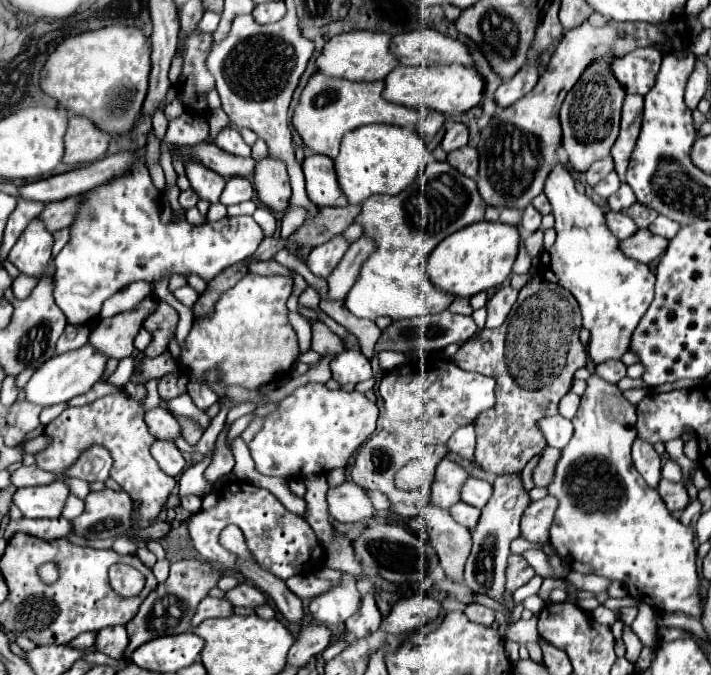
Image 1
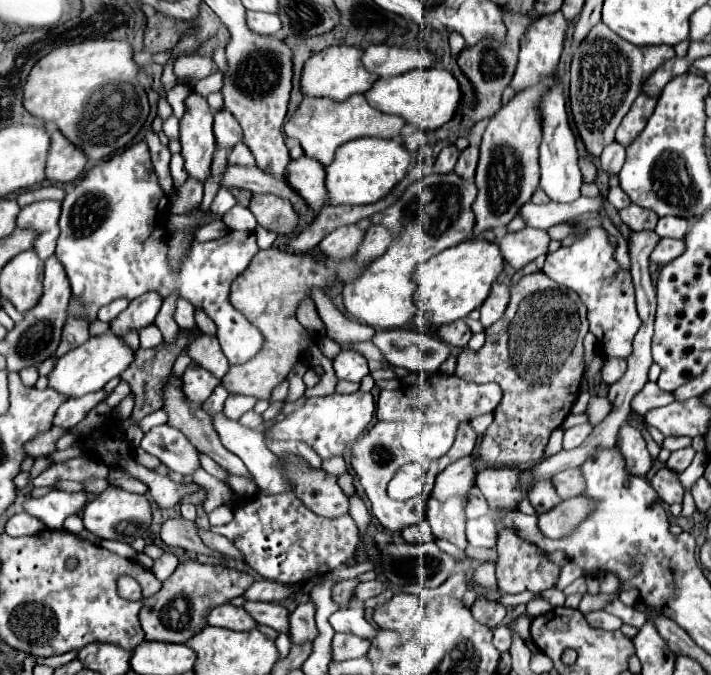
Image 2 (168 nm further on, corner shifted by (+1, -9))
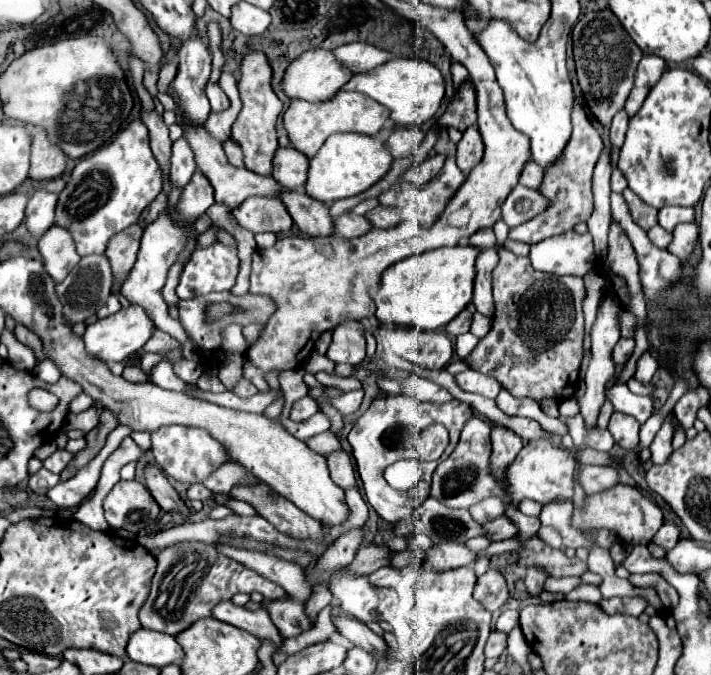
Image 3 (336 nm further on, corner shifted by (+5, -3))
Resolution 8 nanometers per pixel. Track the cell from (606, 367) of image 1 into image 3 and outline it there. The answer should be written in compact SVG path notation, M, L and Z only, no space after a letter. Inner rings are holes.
M621 338L613 350L613 358L617 364L625 364L631 354L633 354L633 348L635 348L635 340L633 338Z

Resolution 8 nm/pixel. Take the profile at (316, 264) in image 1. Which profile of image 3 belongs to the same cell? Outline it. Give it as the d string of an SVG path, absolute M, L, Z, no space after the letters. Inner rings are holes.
M343 214L335 220L335 232L343 238L357 238L363 236L371 230L371 222L365 216L357 216L357 214Z

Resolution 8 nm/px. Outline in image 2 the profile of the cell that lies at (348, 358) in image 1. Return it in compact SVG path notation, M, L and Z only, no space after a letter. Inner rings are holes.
M341 350L335 356L333 370L339 380L349 380L349 382L361 382L361 378L369 374L367 360L357 352L345 352L345 350Z

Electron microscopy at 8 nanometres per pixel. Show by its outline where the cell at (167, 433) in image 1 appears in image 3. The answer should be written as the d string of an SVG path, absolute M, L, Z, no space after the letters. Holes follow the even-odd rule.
M163 426L155 430L151 434L151 454L167 476L189 486L203 482L211 472L229 460L229 450L217 438L203 428L191 426Z

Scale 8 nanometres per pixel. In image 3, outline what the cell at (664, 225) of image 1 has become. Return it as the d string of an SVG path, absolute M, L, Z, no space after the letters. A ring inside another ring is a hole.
M669 206L669 208L663 208L659 210L659 224L673 232L677 224L683 224L683 222L695 222L695 210L693 208L675 208L675 206Z

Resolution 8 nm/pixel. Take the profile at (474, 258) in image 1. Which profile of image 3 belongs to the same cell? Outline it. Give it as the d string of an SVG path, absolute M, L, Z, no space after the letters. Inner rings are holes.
M453 246L417 254L393 264L383 272L381 286L373 296L377 320L381 324L413 326L419 330L439 330L447 326L471 302L477 254L479 250L473 246Z

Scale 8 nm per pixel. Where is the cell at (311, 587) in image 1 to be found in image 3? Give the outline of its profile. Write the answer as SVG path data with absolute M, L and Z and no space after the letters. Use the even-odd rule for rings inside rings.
M387 566L387 568L381 568L381 570L373 572L373 574L369 576L369 582L371 582L373 586L395 588L397 582L399 582L399 578L401 578L401 572L399 572L397 568L393 568L393 566Z

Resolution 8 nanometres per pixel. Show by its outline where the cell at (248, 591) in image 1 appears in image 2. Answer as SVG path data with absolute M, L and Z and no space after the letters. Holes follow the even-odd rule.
M245 602L243 608L249 612L249 616L251 616L257 624L271 626L271 628L275 628L277 632L279 632L279 630L287 632L289 612L287 612L285 606L273 604L273 602Z

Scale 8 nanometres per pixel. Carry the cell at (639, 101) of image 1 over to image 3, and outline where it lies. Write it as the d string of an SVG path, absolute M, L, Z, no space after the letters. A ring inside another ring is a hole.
M645 54L643 60L637 66L635 72L635 86L625 102L625 108L629 112L629 116L635 116L635 112L639 112L643 100L647 98L647 92L651 90L651 86L661 78L665 70L665 60L655 56L655 54Z

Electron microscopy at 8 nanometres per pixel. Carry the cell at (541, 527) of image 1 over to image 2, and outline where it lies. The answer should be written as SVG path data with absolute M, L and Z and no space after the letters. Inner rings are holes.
M577 496L571 500L563 500L549 512L539 514L537 526L541 534L547 538L561 538L563 534L569 534L571 526L575 526L575 522L581 522L585 516L587 516L587 500L583 496Z

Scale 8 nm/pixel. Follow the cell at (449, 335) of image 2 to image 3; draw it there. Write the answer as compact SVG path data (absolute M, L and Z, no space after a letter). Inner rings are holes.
M463 310L459 316L455 316L455 320L451 320L451 324L447 324L445 330L449 336L459 336L459 334L469 332L471 322L473 322L473 314L469 310Z

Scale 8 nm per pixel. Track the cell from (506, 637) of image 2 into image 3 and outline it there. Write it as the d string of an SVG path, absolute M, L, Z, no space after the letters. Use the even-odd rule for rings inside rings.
M491 632L487 646L485 646L485 658L497 658L501 652L505 652L507 644L505 644L505 634L499 632Z

